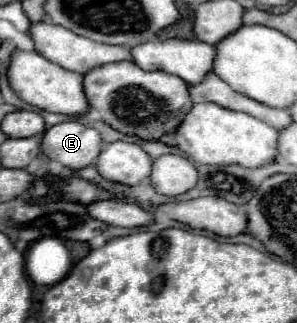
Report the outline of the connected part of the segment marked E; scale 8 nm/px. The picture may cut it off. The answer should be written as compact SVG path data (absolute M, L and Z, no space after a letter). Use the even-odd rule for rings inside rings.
M63 121L45 129L41 139L41 151L61 165L79 171L93 165L103 147L99 131L79 121Z

